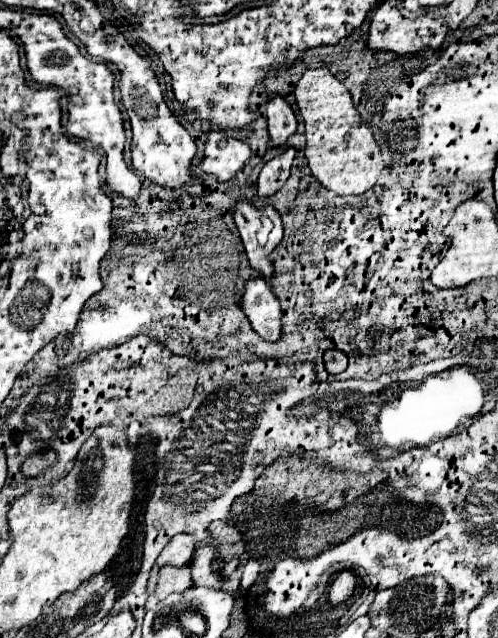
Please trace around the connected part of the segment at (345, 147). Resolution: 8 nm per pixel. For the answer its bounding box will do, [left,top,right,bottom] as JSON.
[295,68,385,196]

